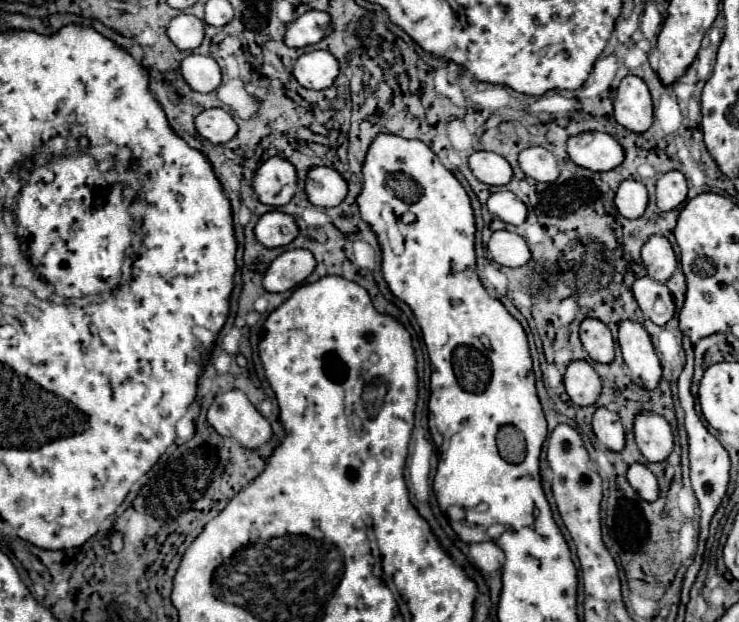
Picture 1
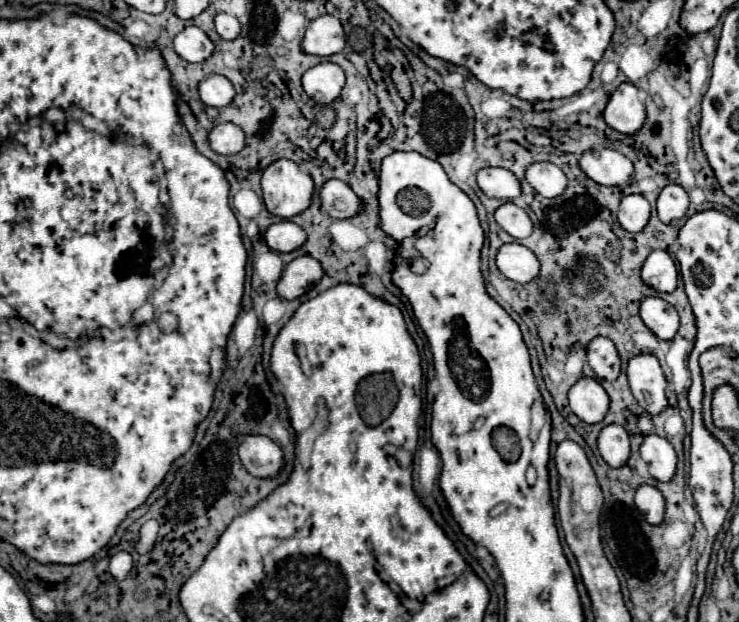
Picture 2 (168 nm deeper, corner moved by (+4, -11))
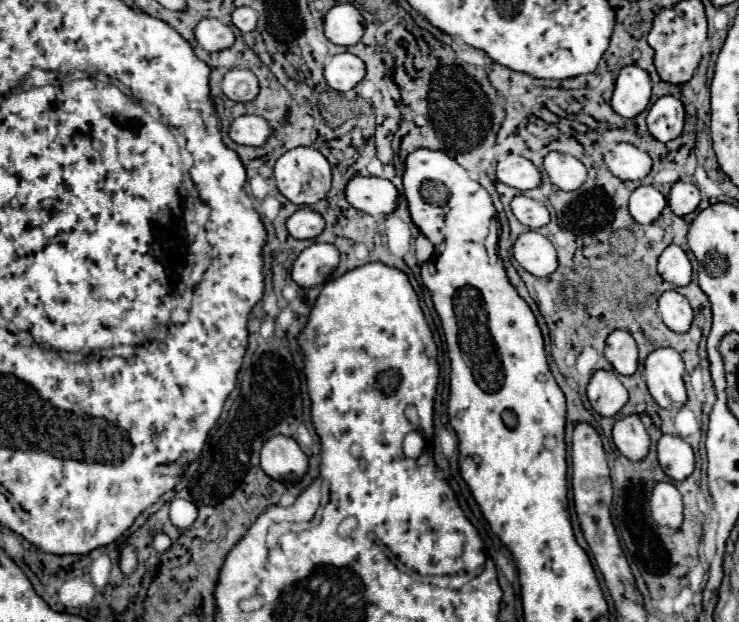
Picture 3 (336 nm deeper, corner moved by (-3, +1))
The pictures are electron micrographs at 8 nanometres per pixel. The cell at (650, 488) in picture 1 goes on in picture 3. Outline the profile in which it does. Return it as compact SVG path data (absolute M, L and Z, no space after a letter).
M670 482L656 484L652 498L650 498L652 518L660 526L668 526L672 530L678 530L682 526L682 496Z

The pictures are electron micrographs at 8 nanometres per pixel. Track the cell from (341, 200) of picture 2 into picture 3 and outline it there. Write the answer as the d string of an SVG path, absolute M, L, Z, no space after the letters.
M356 176L346 186L346 198L354 208L366 214L386 216L396 210L400 194L390 180Z

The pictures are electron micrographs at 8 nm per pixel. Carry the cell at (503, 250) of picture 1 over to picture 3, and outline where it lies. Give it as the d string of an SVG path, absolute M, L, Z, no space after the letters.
M528 230L518 236L514 244L514 258L520 262L522 268L538 278L550 276L558 268L556 248L536 230Z

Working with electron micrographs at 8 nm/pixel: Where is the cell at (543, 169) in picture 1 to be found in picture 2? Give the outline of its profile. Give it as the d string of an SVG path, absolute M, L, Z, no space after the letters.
M533 162L525 170L525 178L545 198L555 198L567 186L563 170L551 162Z

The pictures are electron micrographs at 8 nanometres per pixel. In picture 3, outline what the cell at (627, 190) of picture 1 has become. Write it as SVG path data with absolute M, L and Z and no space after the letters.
M640 186L630 196L630 214L638 224L652 224L666 206L666 198L654 186Z

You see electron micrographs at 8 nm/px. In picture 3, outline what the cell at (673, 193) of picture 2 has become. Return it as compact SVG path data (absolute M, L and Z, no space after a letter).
M676 182L672 186L670 198L668 198L668 206L672 208L672 212L676 216L686 216L690 212L694 212L700 204L700 192L692 182Z

